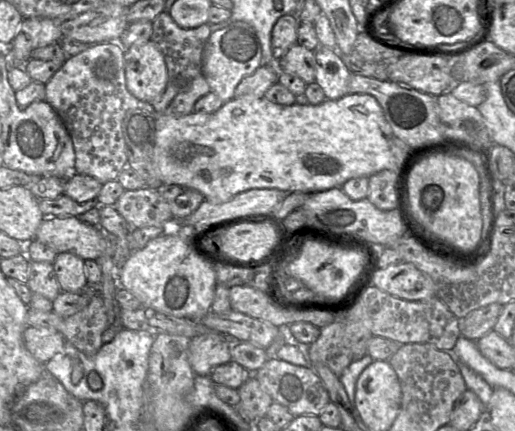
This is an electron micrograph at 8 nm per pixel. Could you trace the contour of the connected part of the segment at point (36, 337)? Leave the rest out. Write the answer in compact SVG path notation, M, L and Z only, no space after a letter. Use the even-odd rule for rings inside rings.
M27 326L23 331L27 350L39 362L45 363L64 350L65 338L55 329Z

